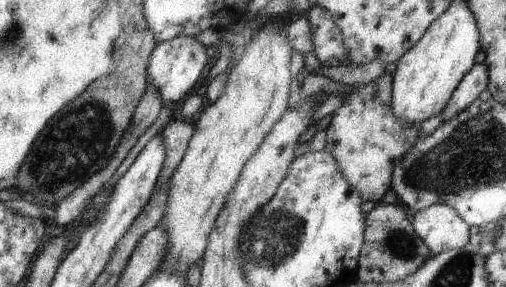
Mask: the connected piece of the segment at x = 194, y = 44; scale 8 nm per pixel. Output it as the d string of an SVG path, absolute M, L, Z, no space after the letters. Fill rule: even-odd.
M178 36L170 41L160 42L153 50L149 58L149 65L146 67L147 83L156 87L156 91L162 97L163 107L171 107L184 95L188 95L190 89L196 85L196 81L200 79L208 63L208 55L206 55L204 46L195 37Z

